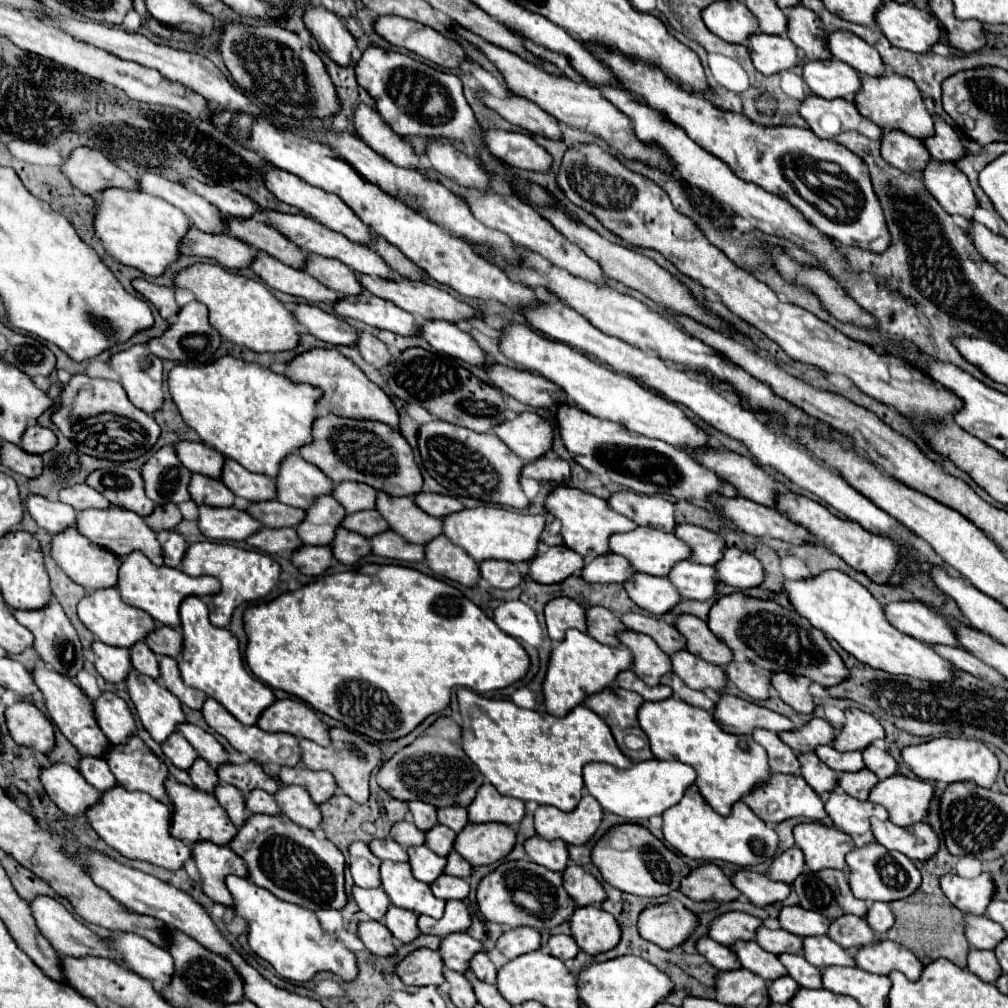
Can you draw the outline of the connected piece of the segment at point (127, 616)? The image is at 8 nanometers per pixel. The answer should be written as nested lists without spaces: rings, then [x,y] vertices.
[[[117,587],[95,589],[93,593],[85,595],[77,605],[77,613],[79,613],[79,619],[85,623],[85,627],[93,631],[93,635],[99,641],[107,645],[115,645],[115,647],[131,647],[133,643],[145,639],[145,635],[155,627],[155,621],[147,613],[119,599]]]

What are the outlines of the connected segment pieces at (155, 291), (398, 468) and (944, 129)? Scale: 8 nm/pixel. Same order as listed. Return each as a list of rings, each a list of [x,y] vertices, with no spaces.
[[[133,279],[131,281],[135,291],[139,291],[147,301],[151,301],[157,311],[161,313],[163,319],[171,319],[179,307],[175,303],[175,291],[171,287],[161,287],[161,285],[155,285],[155,283],[149,283],[145,279]]]
[[[333,413],[313,421],[313,441],[297,449],[299,455],[317,465],[333,483],[359,481],[391,495],[415,495],[423,489],[421,471],[413,459],[409,443],[399,431],[381,421],[345,419]]]
[[[939,115],[935,117],[935,135],[925,137],[923,145],[925,145],[925,149],[929,149],[929,153],[935,161],[955,161],[965,153],[955,129],[951,125],[947,125],[945,119]]]

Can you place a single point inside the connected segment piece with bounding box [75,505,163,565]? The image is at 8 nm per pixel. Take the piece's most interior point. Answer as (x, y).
(119, 530)

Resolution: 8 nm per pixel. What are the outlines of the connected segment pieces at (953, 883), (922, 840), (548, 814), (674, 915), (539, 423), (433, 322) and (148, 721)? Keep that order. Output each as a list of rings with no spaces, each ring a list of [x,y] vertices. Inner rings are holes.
[[[945,873],[941,877],[941,889],[955,907],[971,913],[985,913],[995,891],[991,875],[987,873],[981,873],[975,879],[965,879],[955,873]]]
[[[873,817],[871,831],[883,847],[901,851],[913,861],[929,859],[939,845],[939,837],[925,821],[913,823],[909,827],[899,827],[899,825],[893,825],[891,821],[879,821]]]
[[[591,795],[581,797],[577,807],[569,813],[539,805],[535,811],[535,831],[543,839],[563,839],[571,845],[581,845],[593,837],[603,817],[603,809],[599,801]]]
[[[679,901],[677,905],[673,903],[659,903],[659,905],[647,905],[641,913],[639,913],[639,921],[637,921],[637,929],[639,929],[639,935],[655,945],[659,945],[661,949],[671,949],[675,945],[681,945],[689,933],[695,929],[697,925],[697,917],[685,909]]]
[[[519,413],[515,419],[497,423],[491,431],[525,461],[533,461],[551,449],[553,425],[535,413]]]
[[[425,319],[419,325],[419,337],[431,343],[433,351],[451,355],[455,359],[463,359],[471,365],[481,365],[481,361],[491,361],[485,353],[481,353],[475,339],[461,331],[455,323],[441,321],[441,319]]]
[[[131,669],[125,681],[143,727],[157,743],[165,741],[175,731],[175,725],[185,721],[179,699],[155,679],[137,673],[137,669]]]

